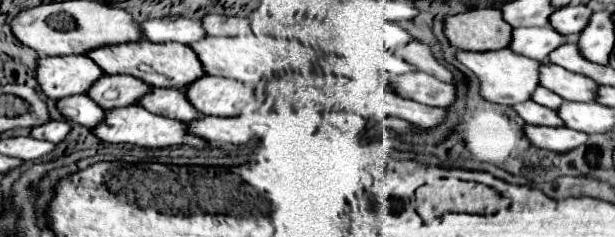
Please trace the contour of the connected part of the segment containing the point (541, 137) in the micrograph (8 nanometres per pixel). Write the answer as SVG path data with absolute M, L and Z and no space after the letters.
M524 124L522 132L526 132L526 138L536 148L552 150L552 152L568 152L572 148L578 148L580 144L586 144L588 134L570 130L570 128L552 128L552 126L530 126Z

